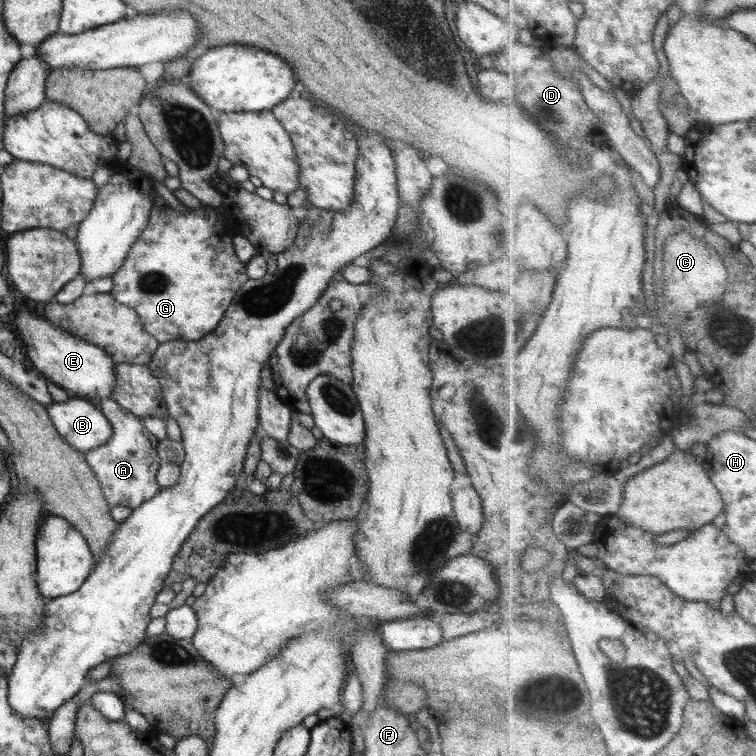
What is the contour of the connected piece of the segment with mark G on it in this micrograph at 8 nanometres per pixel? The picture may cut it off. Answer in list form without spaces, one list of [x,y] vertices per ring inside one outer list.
[[[201,205],[184,211],[169,206],[154,207],[146,229],[130,247],[122,266],[112,274],[113,290],[109,294],[117,302],[134,309],[146,332],[161,343],[178,338],[183,341],[203,338],[224,318],[242,283],[251,279],[246,274],[246,265],[238,259],[234,250],[235,234],[236,228],[231,223],[221,222],[214,207]]]

